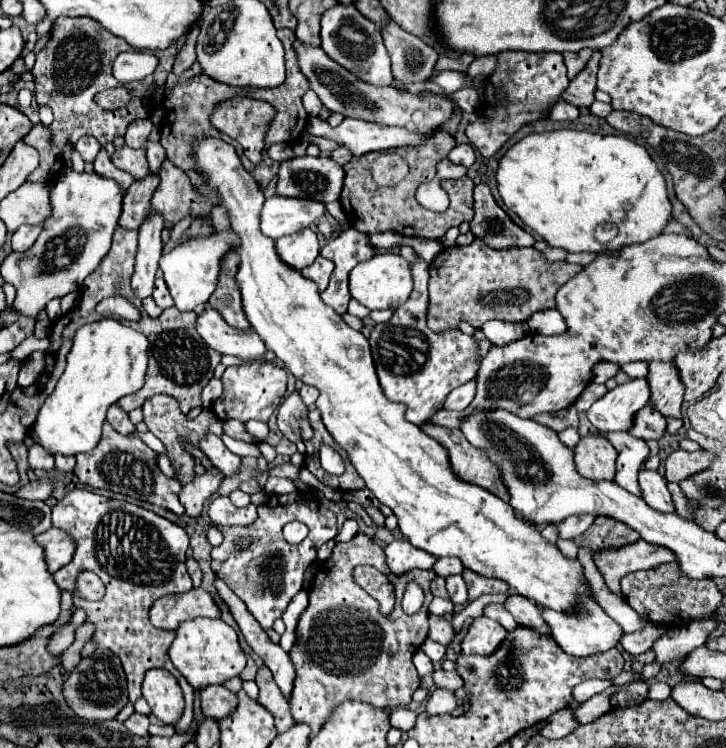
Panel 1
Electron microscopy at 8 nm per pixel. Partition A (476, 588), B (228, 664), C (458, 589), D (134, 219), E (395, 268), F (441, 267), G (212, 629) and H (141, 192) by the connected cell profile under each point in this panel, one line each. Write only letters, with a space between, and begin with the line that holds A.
A
B G
C
D H
E
F

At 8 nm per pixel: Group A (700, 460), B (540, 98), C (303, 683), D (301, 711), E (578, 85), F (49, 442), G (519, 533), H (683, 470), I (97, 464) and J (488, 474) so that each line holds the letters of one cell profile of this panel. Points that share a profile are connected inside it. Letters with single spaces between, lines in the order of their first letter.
A H
B
C D
E
F
G
I
J

